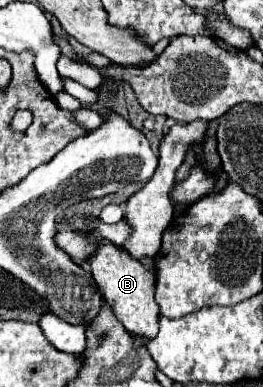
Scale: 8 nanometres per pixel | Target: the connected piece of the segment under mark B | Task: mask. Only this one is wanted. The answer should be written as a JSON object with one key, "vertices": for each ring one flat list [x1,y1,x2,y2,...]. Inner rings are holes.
{"vertices":[[101,239,97,243,97,249,93,255,89,255,87,263,91,267,93,279,97,281,103,293,103,299,113,309,113,315,117,317,117,321,133,335,141,335,145,339,151,339,153,335,157,335,159,307,153,299,153,275,147,273,147,269,135,257,127,255,125,249,113,245,107,239]]}

